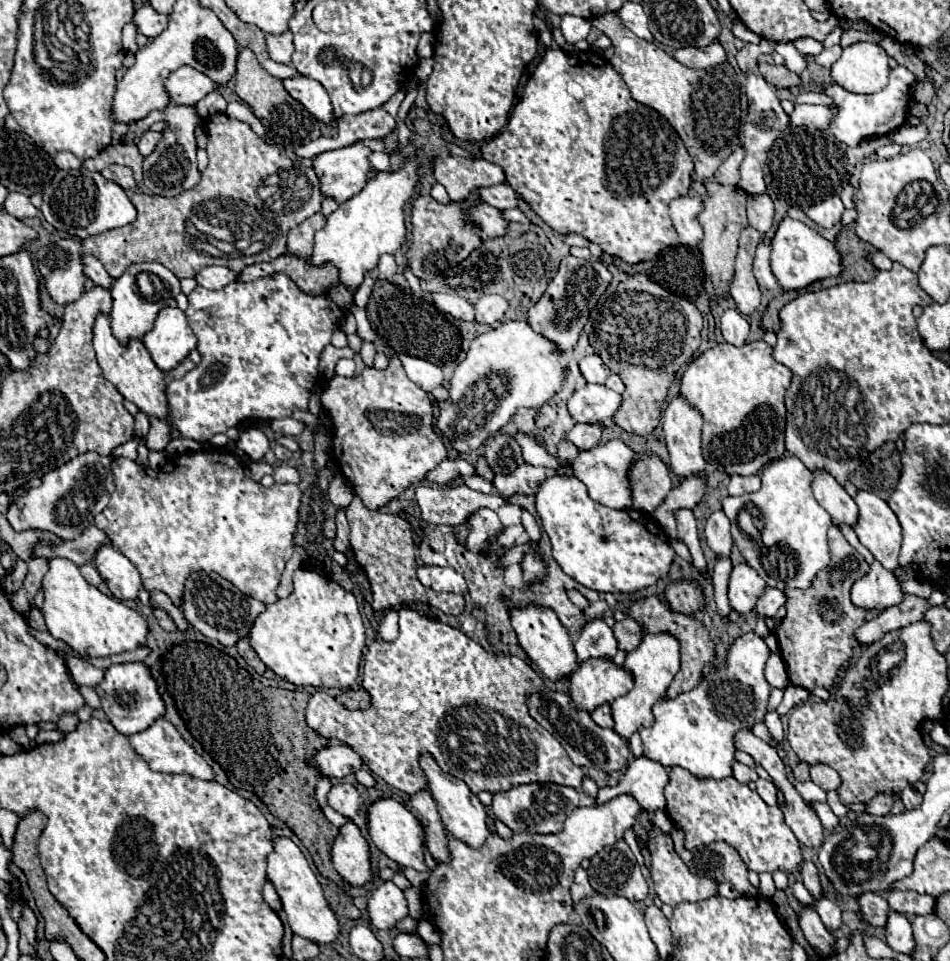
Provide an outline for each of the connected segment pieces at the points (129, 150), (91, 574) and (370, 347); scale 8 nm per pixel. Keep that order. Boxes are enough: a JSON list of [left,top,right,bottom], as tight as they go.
[[83,141,143,181],[79,563,103,585],[360,342,376,367]]

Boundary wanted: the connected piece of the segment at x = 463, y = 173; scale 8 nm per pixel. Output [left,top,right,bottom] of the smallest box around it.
[433,157,505,201]

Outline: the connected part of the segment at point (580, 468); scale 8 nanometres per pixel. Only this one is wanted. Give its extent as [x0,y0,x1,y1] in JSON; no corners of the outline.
[573,439,637,509]

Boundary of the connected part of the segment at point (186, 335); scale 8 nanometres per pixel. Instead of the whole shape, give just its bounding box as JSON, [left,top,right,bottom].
[143,307,197,371]

